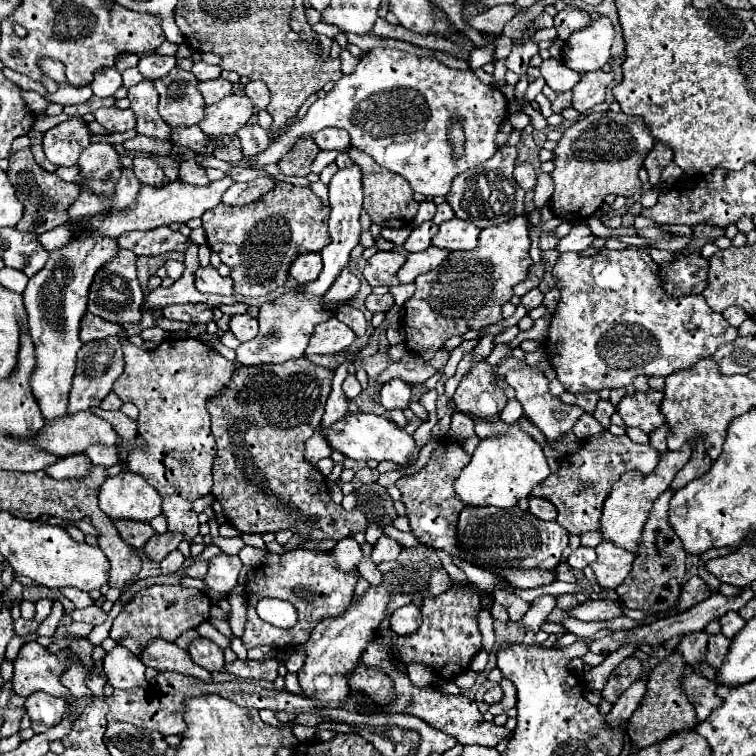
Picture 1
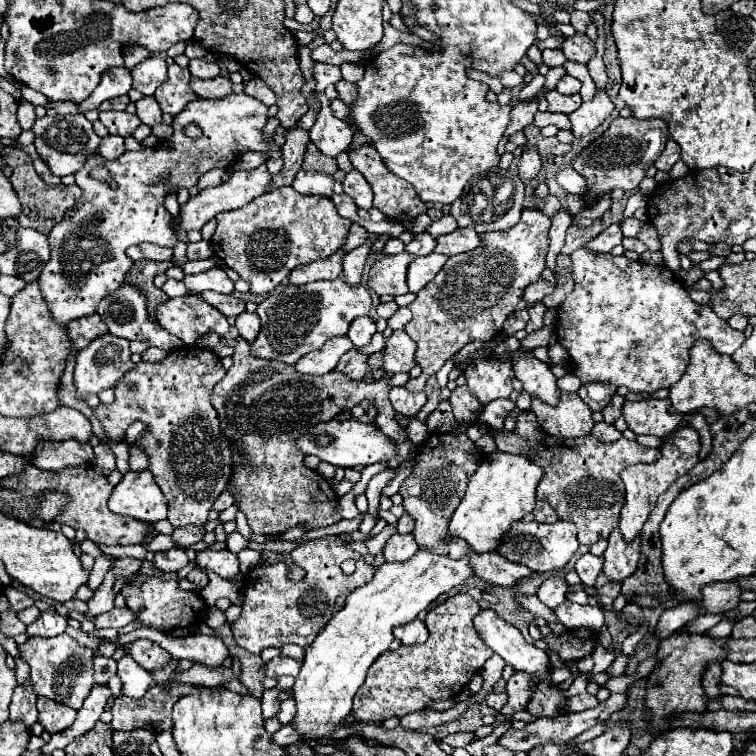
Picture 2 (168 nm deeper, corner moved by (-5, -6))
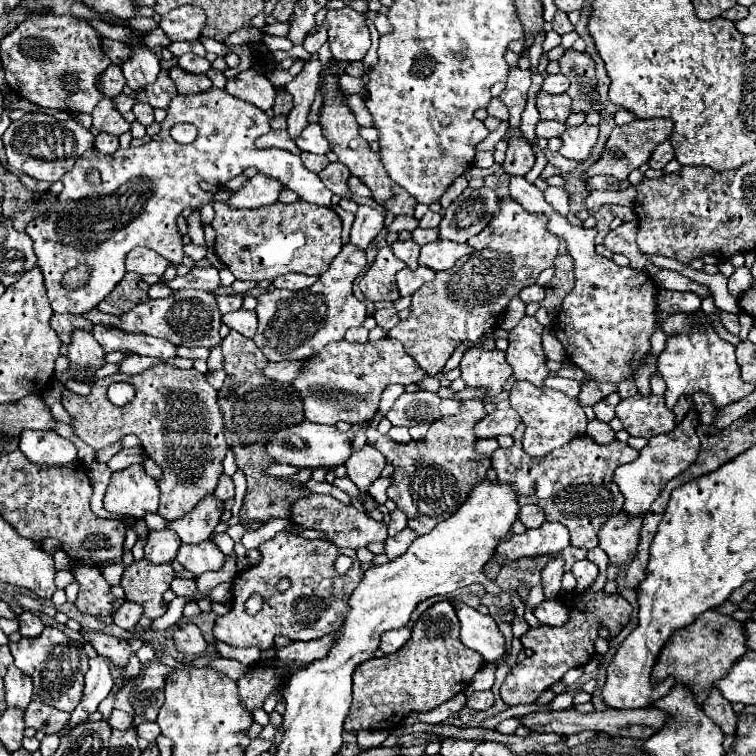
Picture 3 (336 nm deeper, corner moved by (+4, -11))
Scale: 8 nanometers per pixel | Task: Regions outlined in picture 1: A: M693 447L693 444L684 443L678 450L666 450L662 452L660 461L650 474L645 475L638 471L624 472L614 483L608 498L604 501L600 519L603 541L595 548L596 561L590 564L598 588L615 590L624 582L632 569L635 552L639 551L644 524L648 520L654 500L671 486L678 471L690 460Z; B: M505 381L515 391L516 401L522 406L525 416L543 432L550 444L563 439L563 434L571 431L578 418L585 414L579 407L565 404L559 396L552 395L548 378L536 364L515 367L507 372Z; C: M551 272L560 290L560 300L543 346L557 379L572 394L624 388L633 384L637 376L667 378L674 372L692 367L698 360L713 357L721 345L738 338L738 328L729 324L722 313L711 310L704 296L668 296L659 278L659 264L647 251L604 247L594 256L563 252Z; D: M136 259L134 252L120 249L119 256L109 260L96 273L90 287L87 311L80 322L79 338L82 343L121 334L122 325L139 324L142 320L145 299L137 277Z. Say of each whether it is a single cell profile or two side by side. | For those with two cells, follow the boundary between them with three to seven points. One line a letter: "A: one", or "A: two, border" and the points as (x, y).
A: two, border (603, 541), (607, 539), (619, 547), (624, 547), (634, 552)
B: one
C: one
D: two, border (87, 311), (89, 310), (107, 321), (121, 325)

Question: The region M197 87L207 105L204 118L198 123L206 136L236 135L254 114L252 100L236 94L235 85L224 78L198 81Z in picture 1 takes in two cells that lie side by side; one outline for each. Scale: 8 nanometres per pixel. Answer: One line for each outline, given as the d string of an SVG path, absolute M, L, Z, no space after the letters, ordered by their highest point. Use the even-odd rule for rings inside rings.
M221 77L214 78L214 80L198 81L197 87L206 105L216 104L236 92L235 85Z
M233 93L216 104L207 105L204 108L204 118L198 126L211 138L236 135L248 123L254 114L254 108L248 96Z

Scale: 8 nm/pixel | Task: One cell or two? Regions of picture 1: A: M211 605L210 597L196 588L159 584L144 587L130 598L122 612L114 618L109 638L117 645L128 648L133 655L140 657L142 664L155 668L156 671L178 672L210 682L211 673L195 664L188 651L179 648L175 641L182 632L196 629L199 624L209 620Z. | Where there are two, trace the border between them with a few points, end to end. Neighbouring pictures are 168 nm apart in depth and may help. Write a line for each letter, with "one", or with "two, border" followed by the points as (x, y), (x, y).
A: two, border (174, 643), (162, 638), (153, 638), (142, 647), (139, 655)

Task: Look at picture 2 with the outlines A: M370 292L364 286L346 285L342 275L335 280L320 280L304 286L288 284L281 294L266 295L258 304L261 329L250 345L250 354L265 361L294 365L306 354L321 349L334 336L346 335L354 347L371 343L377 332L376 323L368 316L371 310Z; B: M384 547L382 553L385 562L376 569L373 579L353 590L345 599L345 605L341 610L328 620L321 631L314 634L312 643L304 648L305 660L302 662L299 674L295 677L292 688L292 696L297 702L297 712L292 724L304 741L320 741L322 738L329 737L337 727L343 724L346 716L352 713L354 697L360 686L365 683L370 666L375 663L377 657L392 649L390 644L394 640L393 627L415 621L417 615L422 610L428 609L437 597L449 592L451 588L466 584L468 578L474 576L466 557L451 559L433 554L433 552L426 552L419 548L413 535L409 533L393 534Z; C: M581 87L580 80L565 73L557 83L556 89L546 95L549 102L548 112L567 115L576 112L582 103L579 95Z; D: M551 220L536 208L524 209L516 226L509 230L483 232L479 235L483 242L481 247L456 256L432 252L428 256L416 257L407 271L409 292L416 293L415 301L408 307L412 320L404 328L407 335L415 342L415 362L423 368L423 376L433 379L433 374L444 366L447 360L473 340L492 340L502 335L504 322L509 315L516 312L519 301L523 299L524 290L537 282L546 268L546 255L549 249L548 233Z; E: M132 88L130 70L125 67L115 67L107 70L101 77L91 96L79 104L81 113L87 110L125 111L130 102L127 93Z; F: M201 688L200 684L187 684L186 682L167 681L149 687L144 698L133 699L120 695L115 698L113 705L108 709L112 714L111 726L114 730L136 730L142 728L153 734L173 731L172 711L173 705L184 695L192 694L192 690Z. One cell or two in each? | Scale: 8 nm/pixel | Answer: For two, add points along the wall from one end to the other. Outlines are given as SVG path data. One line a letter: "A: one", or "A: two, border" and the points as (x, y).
A: two, border (367, 316), (358, 315), (348, 325), (346, 335)
B: two, border (420, 549), (406, 561), (385, 562)
C: two, border (556, 88), (565, 95), (578, 93)
D: two, border (448, 257), (435, 275), (415, 292)
E: two, border (126, 95), (106, 99), (97, 107)
F: one

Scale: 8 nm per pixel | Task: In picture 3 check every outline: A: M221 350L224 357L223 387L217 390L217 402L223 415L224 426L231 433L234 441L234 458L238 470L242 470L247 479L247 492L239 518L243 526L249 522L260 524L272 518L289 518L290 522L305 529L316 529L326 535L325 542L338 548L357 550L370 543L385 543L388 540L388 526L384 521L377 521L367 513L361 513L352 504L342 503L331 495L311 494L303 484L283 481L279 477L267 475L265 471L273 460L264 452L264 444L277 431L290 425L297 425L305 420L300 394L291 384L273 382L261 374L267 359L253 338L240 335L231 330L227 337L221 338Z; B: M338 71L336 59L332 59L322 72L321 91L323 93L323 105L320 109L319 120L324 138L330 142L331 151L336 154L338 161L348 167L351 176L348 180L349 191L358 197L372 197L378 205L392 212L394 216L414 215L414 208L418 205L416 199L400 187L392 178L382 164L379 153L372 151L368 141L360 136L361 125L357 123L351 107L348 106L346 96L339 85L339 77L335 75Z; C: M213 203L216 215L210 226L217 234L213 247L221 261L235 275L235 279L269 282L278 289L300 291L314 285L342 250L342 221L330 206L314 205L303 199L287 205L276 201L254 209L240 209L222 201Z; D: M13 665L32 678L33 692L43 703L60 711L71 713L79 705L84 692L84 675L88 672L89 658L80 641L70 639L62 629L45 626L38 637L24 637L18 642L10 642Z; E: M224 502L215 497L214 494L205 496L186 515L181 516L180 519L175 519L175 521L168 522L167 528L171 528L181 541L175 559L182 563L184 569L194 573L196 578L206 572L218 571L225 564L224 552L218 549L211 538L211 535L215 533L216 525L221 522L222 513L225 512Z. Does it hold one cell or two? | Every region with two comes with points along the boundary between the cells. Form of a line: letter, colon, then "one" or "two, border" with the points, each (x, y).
A: two, border (310, 494), (301, 495), (291, 505), (289, 517)
B: two, border (351, 176), (357, 176), (370, 189), (372, 196)
C: two, border (318, 277), (299, 272), (287, 272), (278, 276), (272, 283)
D: one
E: two, border (211, 538), (197, 543), (181, 542)

